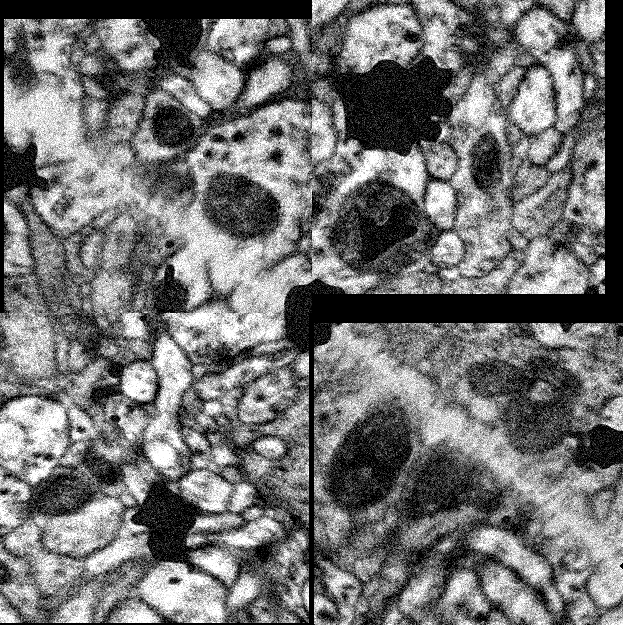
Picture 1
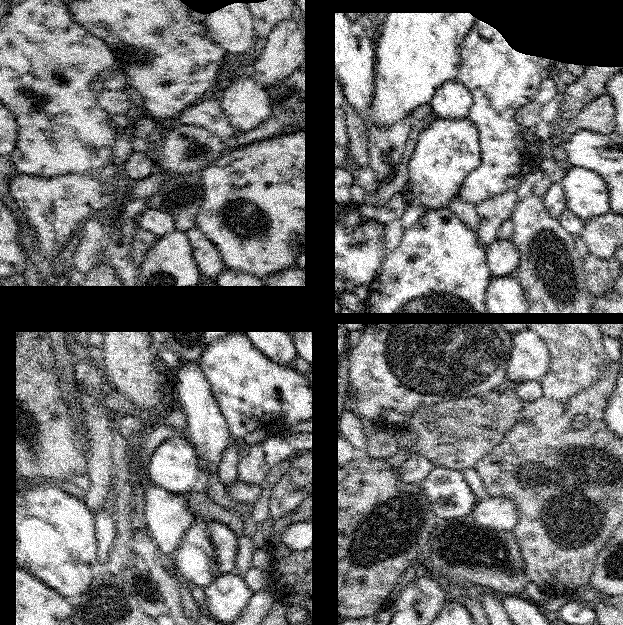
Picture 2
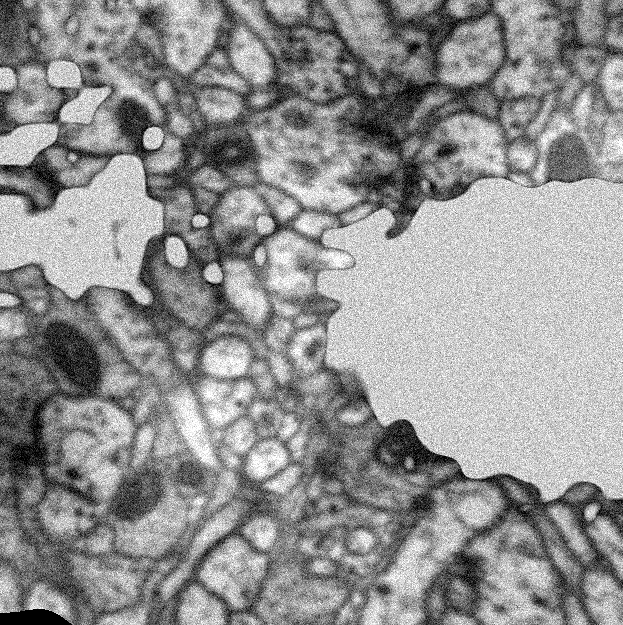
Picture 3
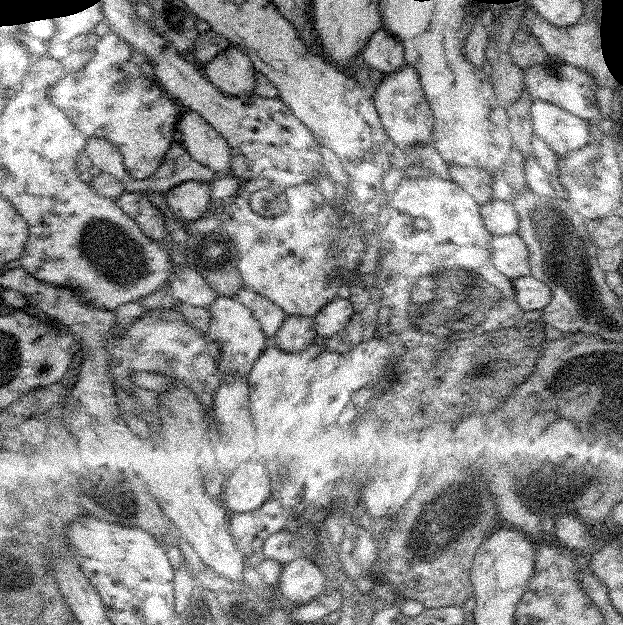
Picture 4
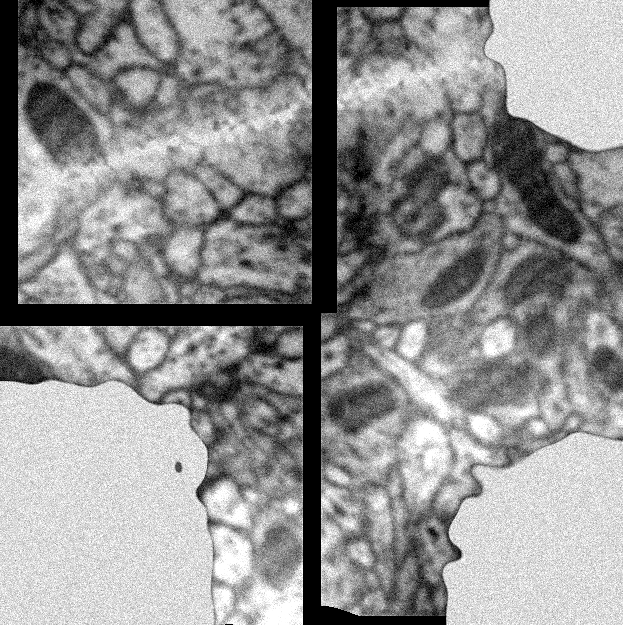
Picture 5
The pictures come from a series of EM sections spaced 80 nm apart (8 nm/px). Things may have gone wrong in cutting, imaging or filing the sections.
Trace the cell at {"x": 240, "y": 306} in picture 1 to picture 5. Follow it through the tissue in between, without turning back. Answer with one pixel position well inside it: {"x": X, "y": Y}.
{"x": 257, "y": 211}

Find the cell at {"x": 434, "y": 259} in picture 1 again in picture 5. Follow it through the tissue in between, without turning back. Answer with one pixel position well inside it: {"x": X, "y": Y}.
{"x": 487, "y": 183}

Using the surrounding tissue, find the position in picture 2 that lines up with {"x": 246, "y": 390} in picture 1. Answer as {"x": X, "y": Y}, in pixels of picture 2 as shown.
{"x": 284, "y": 468}

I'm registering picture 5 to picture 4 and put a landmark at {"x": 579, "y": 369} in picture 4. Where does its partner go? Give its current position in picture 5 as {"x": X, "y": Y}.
{"x": 527, "y": 278}

